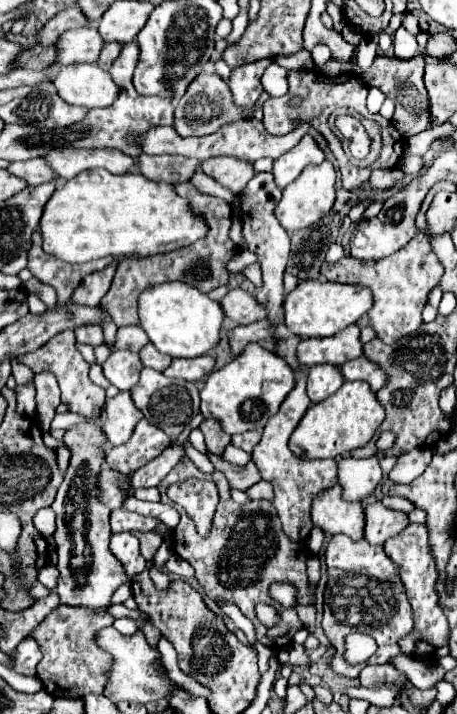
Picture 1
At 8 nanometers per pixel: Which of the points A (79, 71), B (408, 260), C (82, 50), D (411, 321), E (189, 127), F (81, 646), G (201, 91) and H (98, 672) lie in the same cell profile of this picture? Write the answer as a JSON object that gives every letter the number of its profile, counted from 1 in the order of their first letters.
{"A":1,"B":2,"C":3,"D":2,"E":4,"F":5,"G":4,"H":5}

